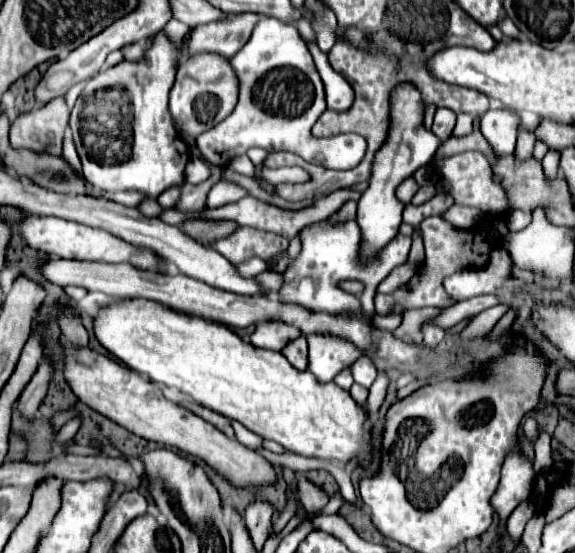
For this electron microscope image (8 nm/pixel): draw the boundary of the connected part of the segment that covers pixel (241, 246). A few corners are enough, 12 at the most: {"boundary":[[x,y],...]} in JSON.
{"boundary":[[244,227],[208,243],[230,263],[266,263],[286,251],[286,237],[244,233]]}

